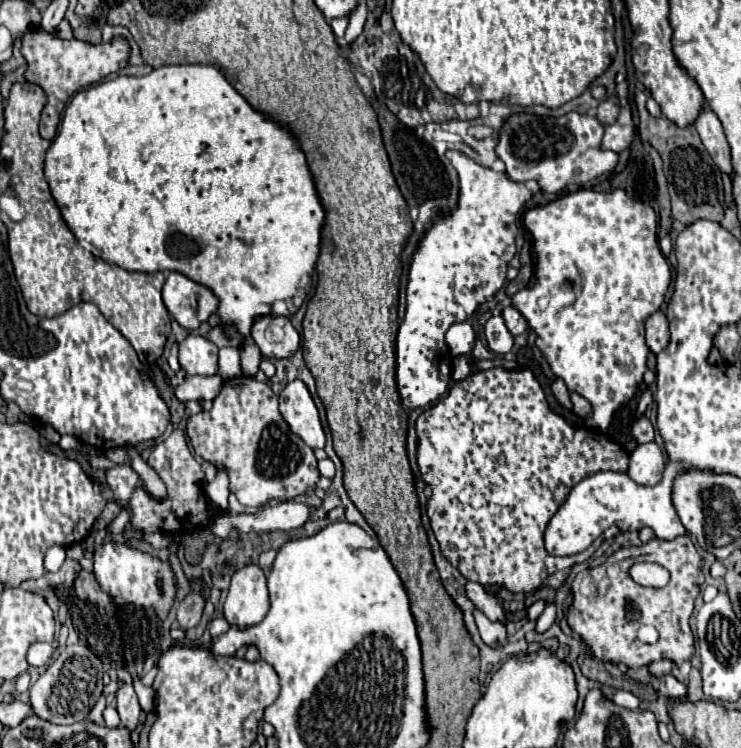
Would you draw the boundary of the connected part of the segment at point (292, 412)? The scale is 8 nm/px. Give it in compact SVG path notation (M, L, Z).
M294 379L284 387L284 391L280 393L280 413L290 425L290 429L300 435L306 445L310 445L312 449L324 449L326 433L322 429L318 409L304 381Z

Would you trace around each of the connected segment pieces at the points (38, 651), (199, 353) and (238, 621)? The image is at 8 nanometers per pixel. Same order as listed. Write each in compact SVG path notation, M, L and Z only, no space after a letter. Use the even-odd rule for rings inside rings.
M44 641L32 643L30 649L28 649L28 655L26 655L28 665L36 665L36 667L46 665L50 661L50 657L52 657L52 651L54 651L54 647L50 643L44 643Z
M188 335L180 343L180 367L186 375L218 373L218 347L202 335Z
M248 563L234 571L228 597L224 601L224 617L230 625L250 627L268 613L266 575L258 563Z

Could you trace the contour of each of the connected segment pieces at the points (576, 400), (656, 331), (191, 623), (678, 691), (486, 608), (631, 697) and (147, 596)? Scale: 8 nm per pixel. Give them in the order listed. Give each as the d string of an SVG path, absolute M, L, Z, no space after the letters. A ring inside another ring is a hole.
M570 393L570 399L572 399L572 411L578 415L578 417L588 417L590 415L590 411L592 411L592 407L590 407L590 403L582 397L582 395L578 395L578 393Z
M656 311L646 319L646 345L650 347L650 351L658 355L662 349L666 349L668 341L670 341L668 319L662 311Z
M200 593L186 595L186 599L178 607L178 623L182 625L182 629L196 627L200 623L202 611L204 611L204 597Z
M662 675L662 677L660 677L660 691L662 691L662 695L666 695L666 697L680 699L680 697L686 695L686 685L680 683L674 675Z
M466 583L466 595L474 601L474 605L490 619L496 623L506 625L506 613L498 601L498 597L494 593L488 593L480 583Z
M624 689L616 691L616 695L612 697L612 701L614 701L616 705L626 707L626 709L636 709L636 707L638 707L638 697L636 697L632 691L624 691Z
M108 541L108 543L104 543L102 547L98 547L98 549L94 549L94 551L92 551L92 563L94 563L94 577L96 577L96 581L98 581L98 585L100 585L100 589L102 589L102 591L104 591L104 593L106 593L106 595L108 595L108 597L110 597L110 599L112 599L112 601L116 603L116 605L128 605L128 603L132 603L132 605L138 605L138 607L152 607L152 609L154 609L156 613L160 613L160 615L162 615L162 619L166 617L166 611L164 611L164 595L174 595L174 599L176 599L176 593L178 593L178 585L176 585L176 575L174 575L174 571L172 571L172 567L170 567L170 561L162 561L162 559L158 559L158 557L154 557L154 555L150 555L150 553L146 553L146 551L140 551L140 549L136 549L136 547L130 547L130 545L126 545L126 543L118 543L118 541ZM158 579L162 579L162 581L164 581L164 587L166 587L166 591L168 591L168 593L164 593L164 595L162 595L162 593L158 591L158 587L156 587L156 581L158 581Z

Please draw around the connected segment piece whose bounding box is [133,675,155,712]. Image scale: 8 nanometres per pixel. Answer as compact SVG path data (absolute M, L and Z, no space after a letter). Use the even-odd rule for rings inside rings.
M134 675L133 686L136 691L141 708L145 712L150 712L155 707L155 691L152 689L152 687L144 686L141 683L142 682L139 676Z

